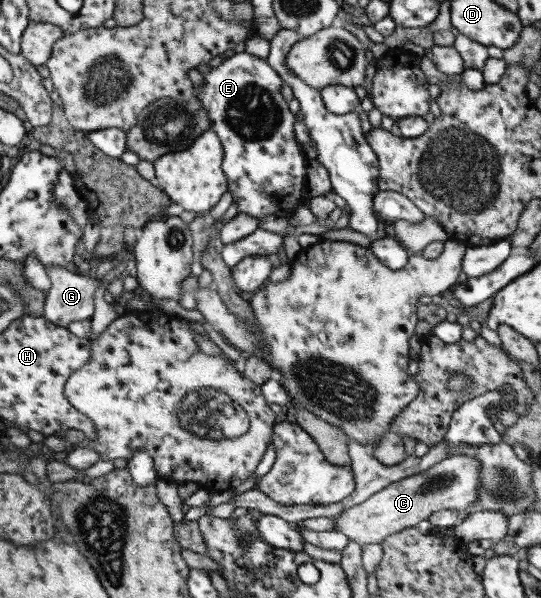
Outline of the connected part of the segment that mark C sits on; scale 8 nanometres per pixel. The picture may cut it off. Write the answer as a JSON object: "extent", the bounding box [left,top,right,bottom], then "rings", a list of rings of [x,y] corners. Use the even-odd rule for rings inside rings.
{"extent":[335,454,481,546],"rings":[[[450,454],[446,458],[438,461],[434,465],[427,467],[424,471],[404,477],[399,481],[392,482],[391,485],[384,487],[381,491],[374,493],[362,503],[354,505],[345,511],[342,511],[335,519],[335,530],[346,535],[349,541],[354,541],[362,546],[368,543],[381,544],[381,542],[392,535],[398,533],[402,529],[416,527],[418,522],[427,520],[427,518],[439,510],[463,511],[468,507],[474,506],[475,501],[479,497],[481,489],[480,476],[480,461],[472,456],[464,454]]]}

